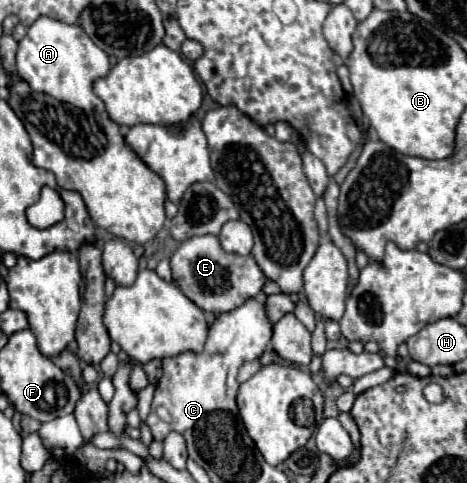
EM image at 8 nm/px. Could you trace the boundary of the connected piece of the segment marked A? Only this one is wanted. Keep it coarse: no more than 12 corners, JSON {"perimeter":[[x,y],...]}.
{"perimeter":[[50,17],[18,43],[18,75],[102,113],[92,85],[108,55],[80,25]]}

